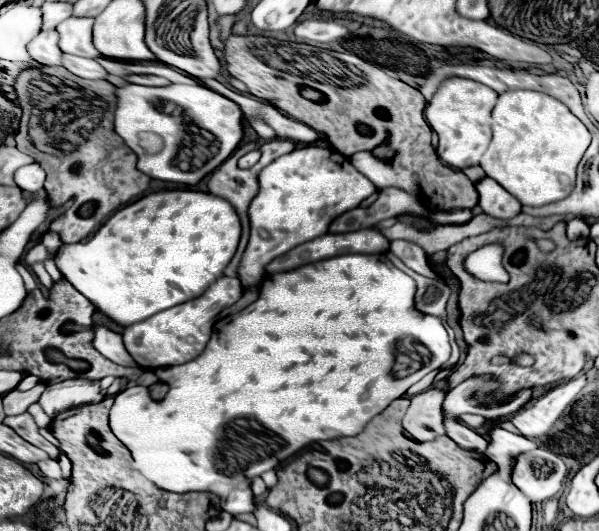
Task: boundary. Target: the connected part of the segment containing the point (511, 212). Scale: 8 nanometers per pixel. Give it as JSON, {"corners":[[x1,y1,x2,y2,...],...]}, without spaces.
{"corners":[[484,177,476,183,476,189,480,193,480,207,486,215,496,219,512,219,522,213,522,205,516,197,512,197,504,187,500,187,494,179]]}

